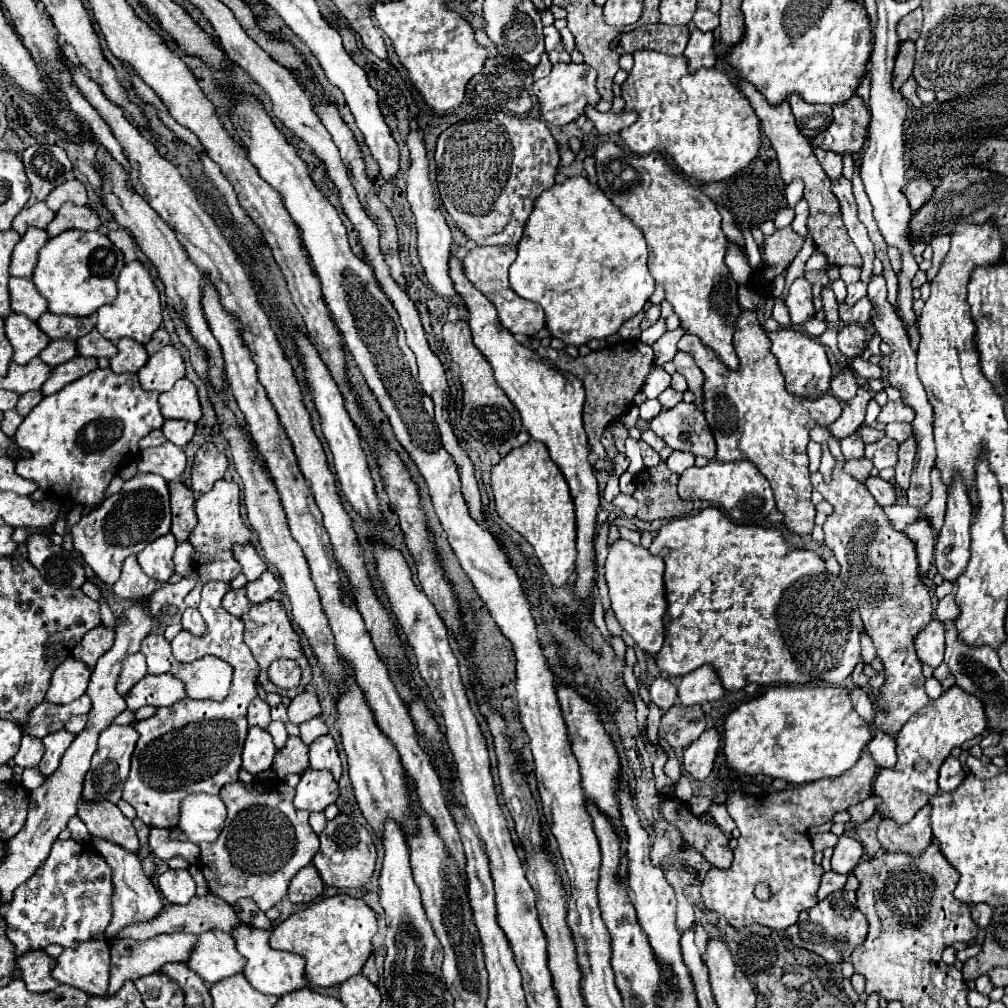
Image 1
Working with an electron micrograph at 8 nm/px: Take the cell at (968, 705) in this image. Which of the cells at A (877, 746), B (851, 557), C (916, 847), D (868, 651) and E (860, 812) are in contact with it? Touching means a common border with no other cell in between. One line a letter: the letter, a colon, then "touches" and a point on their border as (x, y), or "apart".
A: touches (896, 756)
B: touches (909, 718)
C: touches (907, 821)
D: apart
E: touches (879, 799)

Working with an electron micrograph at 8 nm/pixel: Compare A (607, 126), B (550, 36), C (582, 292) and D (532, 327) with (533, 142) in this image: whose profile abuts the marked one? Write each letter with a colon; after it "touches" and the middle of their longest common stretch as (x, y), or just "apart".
A: apart
B: apart
C: touches (531, 212)
D: touches (496, 245)

